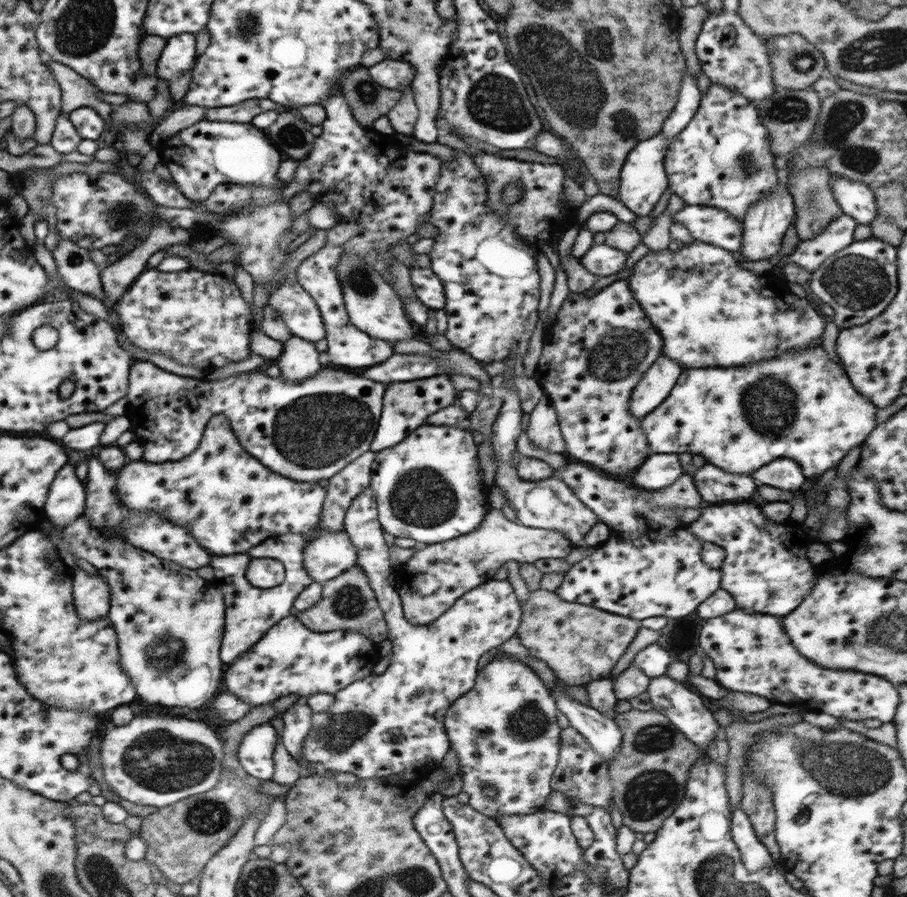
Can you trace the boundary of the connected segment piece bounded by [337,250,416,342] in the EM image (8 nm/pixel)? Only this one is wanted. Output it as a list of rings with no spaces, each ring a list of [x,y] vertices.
[[[343,250],[339,254],[337,273],[342,285],[344,306],[349,314],[350,322],[372,338],[380,340],[410,340],[416,336],[412,323],[407,318],[403,302],[379,272],[366,265],[359,256]]]

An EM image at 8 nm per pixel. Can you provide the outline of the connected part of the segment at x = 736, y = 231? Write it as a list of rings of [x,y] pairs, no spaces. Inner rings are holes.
[[[686,205],[671,214],[672,223],[684,225],[690,235],[702,243],[739,252],[744,224],[726,211],[703,205]]]

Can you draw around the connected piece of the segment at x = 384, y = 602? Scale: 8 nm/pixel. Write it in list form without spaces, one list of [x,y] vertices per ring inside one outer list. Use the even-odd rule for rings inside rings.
[[[370,486],[351,500],[343,520],[343,528],[357,550],[355,564],[367,576],[379,607],[384,611],[389,640],[392,642],[390,666],[383,674],[372,674],[335,692],[334,704],[328,714],[312,714],[312,728],[303,740],[301,750],[301,758],[307,762],[307,772],[304,770],[304,775],[328,779],[335,778],[338,771],[341,771],[350,772],[358,779],[374,779],[412,773],[421,766],[432,767],[430,773],[427,773],[431,775],[440,767],[446,752],[450,750],[443,717],[457,698],[464,696],[475,685],[481,656],[502,646],[515,635],[521,623],[521,604],[507,579],[491,579],[462,595],[444,614],[430,623],[428,628],[410,624],[404,618],[396,587],[388,583],[388,576],[395,570],[390,568],[389,546],[382,537],[383,528],[377,513],[377,500]]]

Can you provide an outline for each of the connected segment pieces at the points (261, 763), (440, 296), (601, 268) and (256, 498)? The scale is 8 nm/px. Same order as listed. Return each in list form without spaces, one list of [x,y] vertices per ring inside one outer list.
[[[269,723],[254,727],[242,740],[240,759],[250,776],[260,780],[273,779],[273,752],[279,743],[278,734]]]
[[[413,268],[410,278],[416,297],[428,308],[442,310],[445,308],[446,296],[442,281],[430,268]]]
[[[594,244],[584,254],[579,255],[582,266],[597,276],[610,276],[621,272],[629,259],[627,252],[605,244]]]
[[[216,415],[209,420],[201,445],[188,458],[160,464],[138,460],[121,468],[117,476],[117,497],[128,510],[153,512],[172,524],[179,524],[211,556],[228,556],[244,554],[270,537],[289,532],[306,536],[311,527],[318,525],[326,489],[318,486],[318,481],[306,484],[272,472],[257,457],[246,452],[230,428],[228,419]]]

